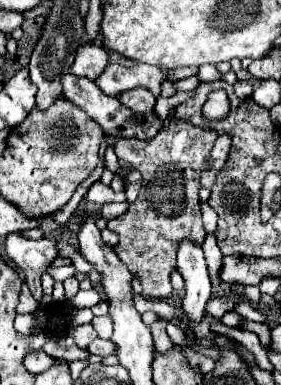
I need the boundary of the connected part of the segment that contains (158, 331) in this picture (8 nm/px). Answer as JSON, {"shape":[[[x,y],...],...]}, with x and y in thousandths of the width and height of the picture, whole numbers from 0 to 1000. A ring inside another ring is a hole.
{"shape":[[[569,823],[562,836],[534,849],[541,870],[548,870],[548,896],[555,896],[555,917],[598,917],[598,906],[612,906],[619,901],[619,891],[605,886],[605,875],[598,875],[587,847],[566,839],[569,834],[601,836],[584,823]]]}

